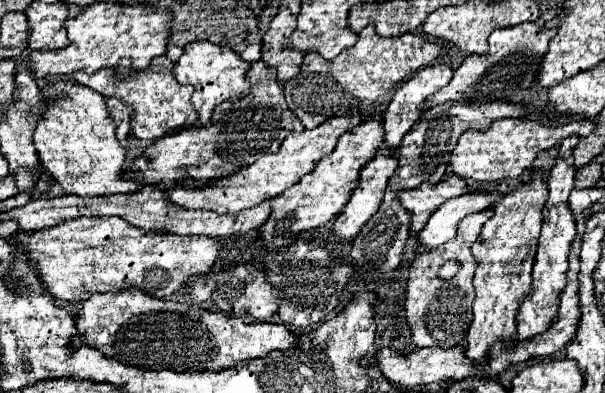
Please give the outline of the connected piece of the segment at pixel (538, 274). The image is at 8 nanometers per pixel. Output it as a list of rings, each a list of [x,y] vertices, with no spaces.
[[[570,134],[568,138],[562,140],[560,150],[558,150],[556,166],[550,170],[550,176],[548,176],[550,196],[548,196],[546,206],[542,210],[544,224],[542,224],[542,234],[540,234],[540,240],[538,240],[538,254],[536,254],[536,260],[534,260],[534,270],[532,270],[532,292],[526,296],[526,300],[520,306],[518,316],[516,316],[516,338],[518,340],[528,340],[528,338],[548,330],[548,324],[552,324],[552,318],[556,316],[558,294],[566,286],[570,244],[576,238],[576,222],[574,222],[574,216],[568,208],[568,196],[574,188],[576,168],[574,168],[572,150],[576,148],[578,140],[580,140],[580,136],[576,136],[576,134]]]

